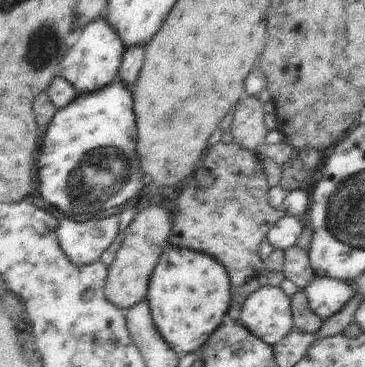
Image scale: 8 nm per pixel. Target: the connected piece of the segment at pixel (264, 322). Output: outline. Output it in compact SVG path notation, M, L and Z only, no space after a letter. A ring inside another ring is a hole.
M260 287L243 304L240 324L273 347L294 328L291 297L280 287Z

